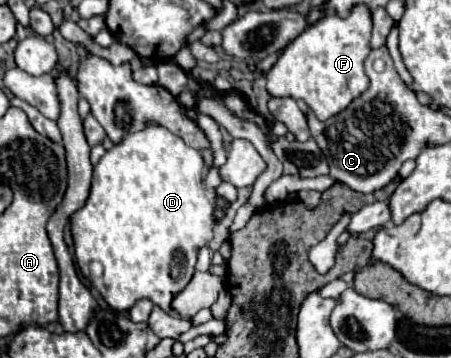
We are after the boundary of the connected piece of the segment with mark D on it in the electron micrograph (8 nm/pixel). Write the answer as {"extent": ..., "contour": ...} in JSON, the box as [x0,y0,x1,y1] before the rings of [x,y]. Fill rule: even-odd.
{"extent":[72,126,214,316],"contour":[[[146,126],[140,132],[126,134],[120,144],[108,150],[94,166],[92,188],[86,204],[72,214],[72,236],[76,248],[76,262],[80,272],[102,294],[108,306],[116,312],[128,312],[134,302],[148,298],[170,316],[178,316],[172,300],[186,288],[194,276],[198,250],[206,246],[214,232],[214,202],[202,190],[204,160],[198,150],[184,144],[182,138],[162,126]],[[92,264],[102,266],[102,274],[92,274]]]}

